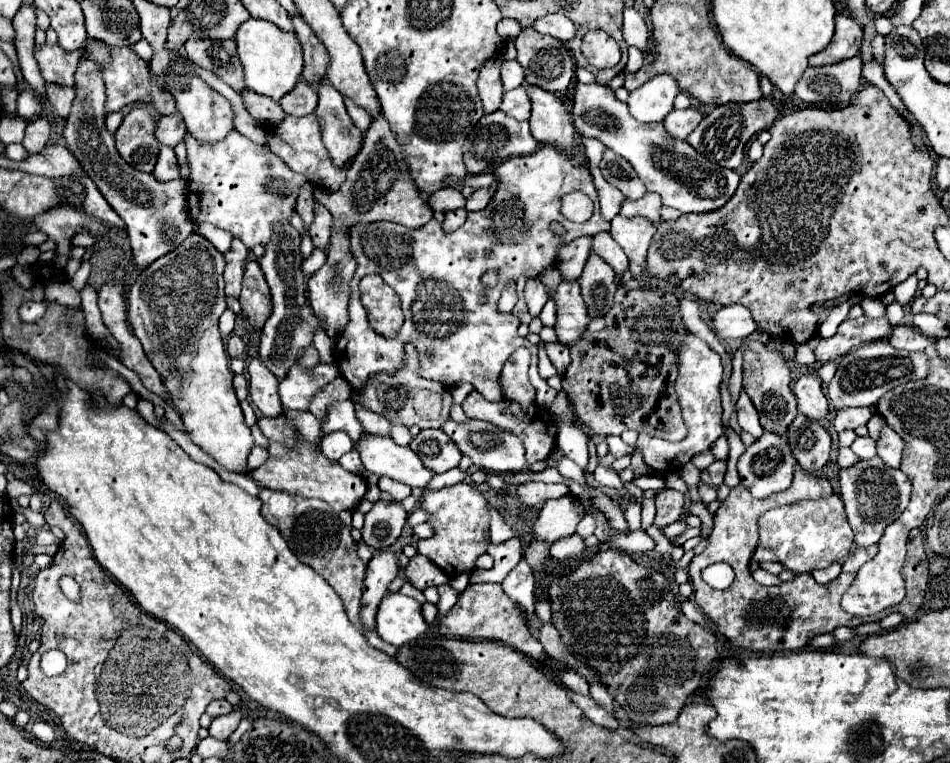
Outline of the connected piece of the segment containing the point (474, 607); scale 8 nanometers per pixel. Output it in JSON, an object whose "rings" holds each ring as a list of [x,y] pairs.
{"rings":[[[500,583],[470,585],[460,595],[452,611],[440,619],[440,633],[444,637],[460,637],[460,639],[496,639],[516,651],[522,651],[534,663],[543,662],[546,658],[544,648],[531,636],[524,624],[523,616],[520,615],[524,615],[524,609],[504,593]]]}

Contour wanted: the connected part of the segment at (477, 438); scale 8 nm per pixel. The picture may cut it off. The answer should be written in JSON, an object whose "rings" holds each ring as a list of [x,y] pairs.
{"rings":[[[448,419],[448,423],[444,423],[442,431],[458,445],[458,449],[462,451],[462,455],[468,455],[472,459],[472,463],[476,467],[482,467],[486,471],[522,471],[522,467],[526,465],[524,459],[524,445],[520,443],[520,439],[492,423],[486,421],[476,421],[470,419],[466,425],[458,425],[452,419]]]}

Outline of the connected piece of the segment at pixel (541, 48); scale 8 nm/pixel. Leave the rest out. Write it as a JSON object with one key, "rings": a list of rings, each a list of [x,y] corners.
{"rings":[[[522,29],[520,35],[514,39],[514,45],[518,51],[516,61],[524,67],[526,73],[526,83],[542,87],[546,91],[564,91],[570,85],[576,73],[576,61],[572,59],[572,53],[562,41],[550,35],[542,35],[536,29]]]}

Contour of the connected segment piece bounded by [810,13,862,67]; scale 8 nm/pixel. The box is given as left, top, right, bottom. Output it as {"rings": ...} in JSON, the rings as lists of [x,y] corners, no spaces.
{"rings":[[[838,13],[836,33],[832,43],[824,51],[810,57],[810,67],[832,65],[832,63],[840,63],[844,59],[854,57],[858,53],[860,41],[862,41],[862,27],[854,19],[848,19],[848,15]]]}

